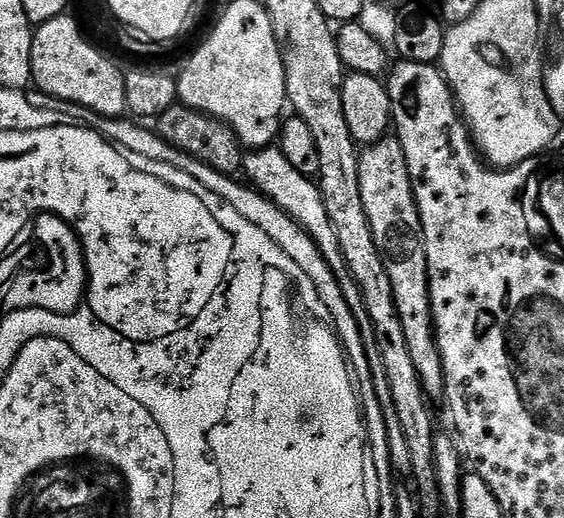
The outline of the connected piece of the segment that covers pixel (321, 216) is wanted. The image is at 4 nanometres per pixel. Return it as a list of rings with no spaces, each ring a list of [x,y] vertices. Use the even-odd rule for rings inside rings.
[[[263,146],[253,148],[245,155],[243,163],[244,177],[249,177],[248,181],[260,193],[264,194],[269,201],[275,203],[282,212],[288,214],[310,238],[321,249],[321,254],[325,258],[325,263],[331,268],[335,280],[339,284],[341,297],[349,305],[349,310],[357,322],[360,332],[361,342],[365,346],[365,355],[368,358],[369,371],[372,374],[372,386],[375,388],[376,399],[379,400],[380,411],[383,412],[385,431],[388,436],[389,463],[392,471],[397,475],[410,475],[411,456],[408,455],[407,440],[404,439],[403,426],[396,415],[395,402],[392,399],[391,388],[388,387],[387,374],[384,371],[383,360],[375,343],[374,328],[371,326],[370,317],[367,316],[365,305],[359,294],[355,293],[353,278],[349,274],[347,264],[343,260],[343,252],[339,248],[339,236],[335,236],[335,228],[331,228],[331,220],[327,220],[327,208],[323,208],[323,200],[318,183],[314,179],[303,176],[303,172],[297,171],[291,163],[287,161],[287,156],[276,146]]]

